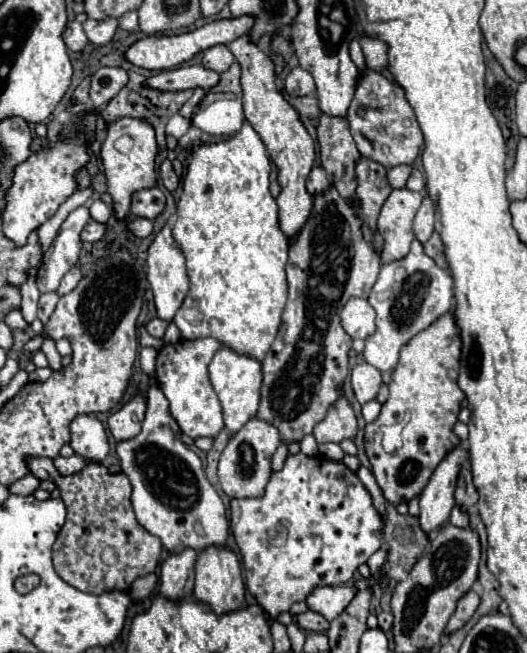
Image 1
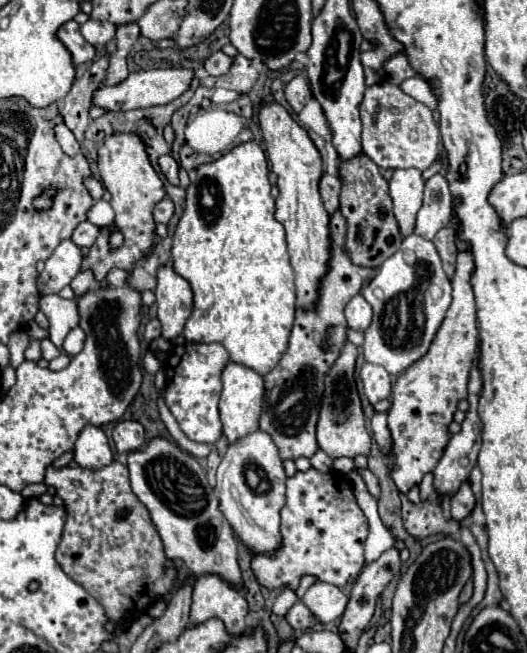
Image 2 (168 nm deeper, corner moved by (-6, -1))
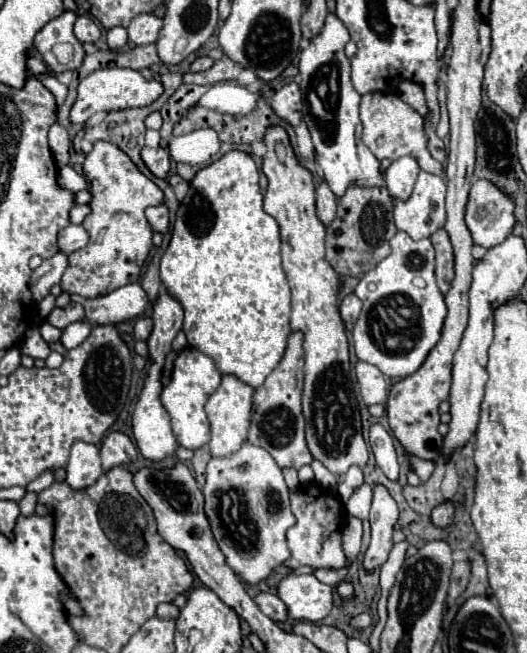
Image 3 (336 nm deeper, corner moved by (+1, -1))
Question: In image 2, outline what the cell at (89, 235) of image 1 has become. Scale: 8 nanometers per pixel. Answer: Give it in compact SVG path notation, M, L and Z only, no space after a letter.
M84 221L84 223L80 223L80 225L74 229L72 241L74 241L80 249L92 247L94 241L96 241L96 237L98 237L98 233L100 233L100 229L98 229L96 225L92 225L90 221Z

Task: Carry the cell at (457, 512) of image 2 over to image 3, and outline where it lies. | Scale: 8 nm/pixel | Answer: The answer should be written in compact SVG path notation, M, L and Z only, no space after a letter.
M445 501L441 505L437 505L431 513L431 521L437 525L437 527L447 527L453 523L453 513L455 513L455 505L451 501Z

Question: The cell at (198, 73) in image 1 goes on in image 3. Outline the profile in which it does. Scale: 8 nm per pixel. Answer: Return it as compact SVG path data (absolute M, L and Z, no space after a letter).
M115 67L113 71L95 71L79 83L79 95L71 109L71 123L85 123L97 111L119 111L133 107L147 107L163 93L163 83L155 77L147 79L141 71Z

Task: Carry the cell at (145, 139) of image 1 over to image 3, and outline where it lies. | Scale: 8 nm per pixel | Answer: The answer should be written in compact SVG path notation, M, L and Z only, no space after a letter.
M97 141L93 145L93 151L85 157L83 175L93 193L89 203L91 215L83 221L83 227L89 231L89 243L69 255L69 267L63 273L61 289L81 297L99 297L139 281L143 263L153 247L153 231L145 219L145 207L161 205L163 191L137 169L129 155L107 141Z

